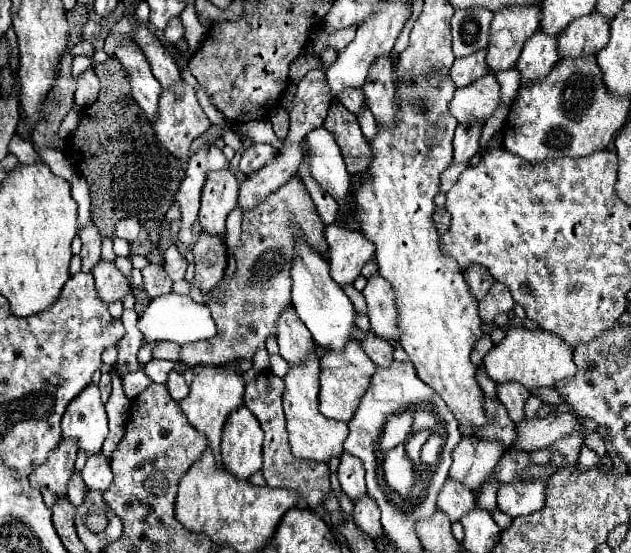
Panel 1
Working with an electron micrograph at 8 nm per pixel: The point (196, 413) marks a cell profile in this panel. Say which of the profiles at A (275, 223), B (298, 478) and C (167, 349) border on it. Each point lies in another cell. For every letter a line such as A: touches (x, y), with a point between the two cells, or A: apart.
A: touches (211, 365)
B: touches (242, 394)
C: apart

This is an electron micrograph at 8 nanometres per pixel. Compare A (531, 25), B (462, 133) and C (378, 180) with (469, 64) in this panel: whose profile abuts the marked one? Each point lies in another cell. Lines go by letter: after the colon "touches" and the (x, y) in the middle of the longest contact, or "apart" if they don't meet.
A: touches (485, 61)
B: apart
C: touches (451, 82)

